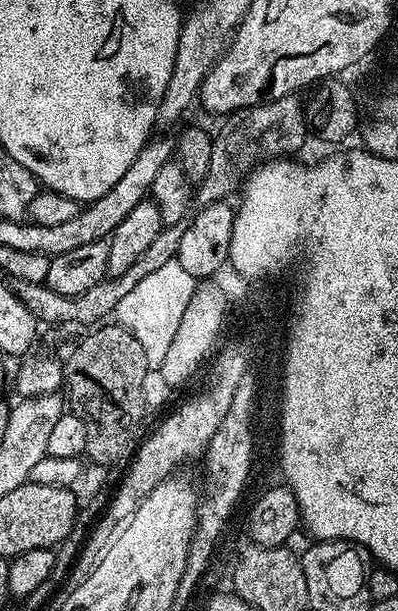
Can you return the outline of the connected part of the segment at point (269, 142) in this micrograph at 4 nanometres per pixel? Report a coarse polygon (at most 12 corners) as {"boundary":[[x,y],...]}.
{"boundary":[[285,96],[245,113],[246,128],[215,151],[199,205],[239,191],[263,158],[308,137],[308,116]]}

